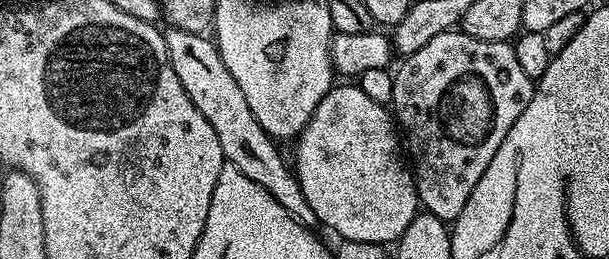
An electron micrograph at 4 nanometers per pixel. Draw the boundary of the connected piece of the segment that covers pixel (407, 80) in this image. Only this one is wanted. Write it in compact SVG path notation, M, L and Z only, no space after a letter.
M460 29L431 37L423 49L415 49L415 53L404 56L400 62L396 64L397 71L392 72L391 111L411 160L417 202L428 214L452 221L463 213L463 205L467 205L471 189L475 189L475 185L479 185L479 177L487 173L491 157L495 157L499 145L503 145L503 137L507 137L511 125L519 121L519 113L527 109L535 83L519 66L512 42L479 41Z

